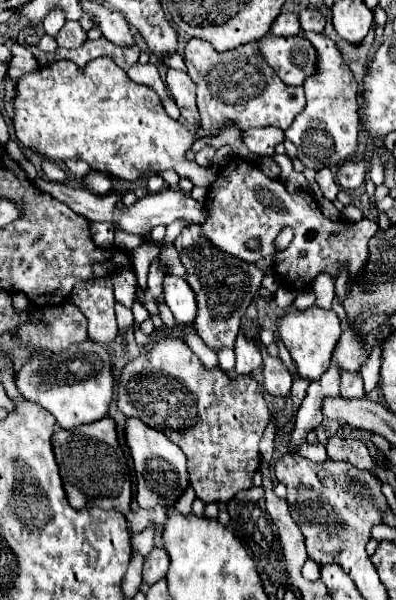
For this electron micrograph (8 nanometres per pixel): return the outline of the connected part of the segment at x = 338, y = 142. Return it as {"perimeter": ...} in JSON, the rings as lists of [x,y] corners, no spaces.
{"perimeter":[[[304,31],[304,37],[312,41],[318,53],[318,67],[314,75],[306,77],[304,91],[306,91],[306,107],[290,129],[286,129],[286,137],[298,147],[298,159],[304,165],[310,165],[308,159],[318,159],[322,165],[336,169],[342,161],[348,161],[356,153],[356,139],[360,133],[360,119],[358,119],[358,83],[344,61],[342,53],[338,51],[332,39],[326,39],[322,33]]]}

